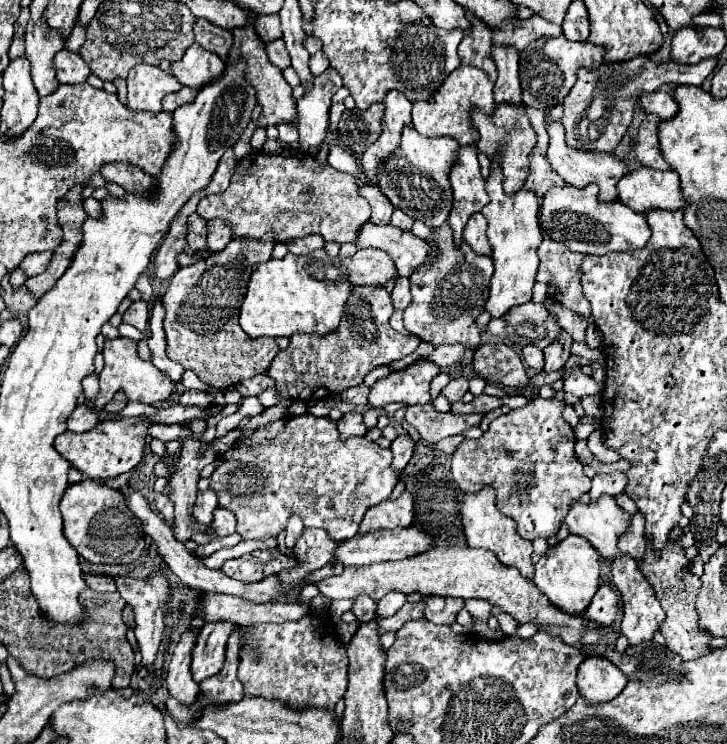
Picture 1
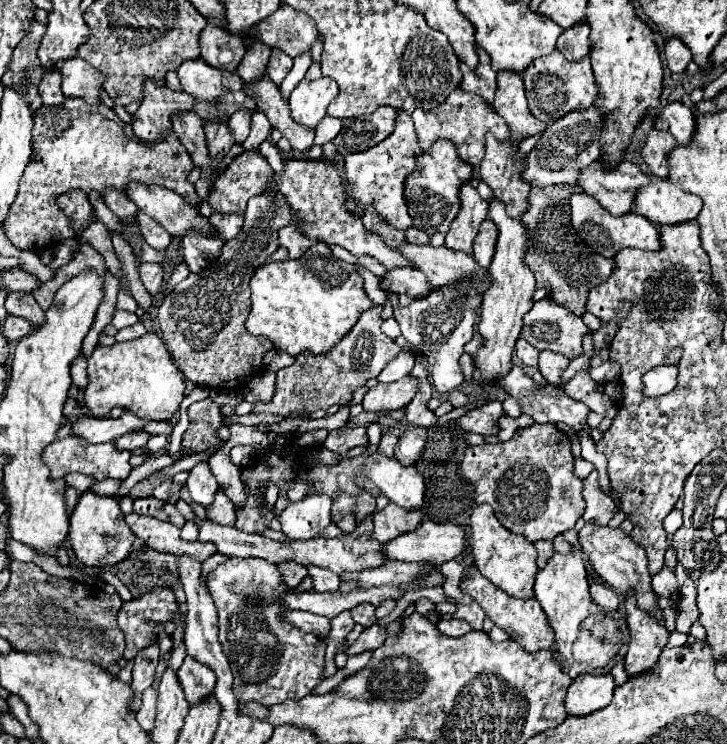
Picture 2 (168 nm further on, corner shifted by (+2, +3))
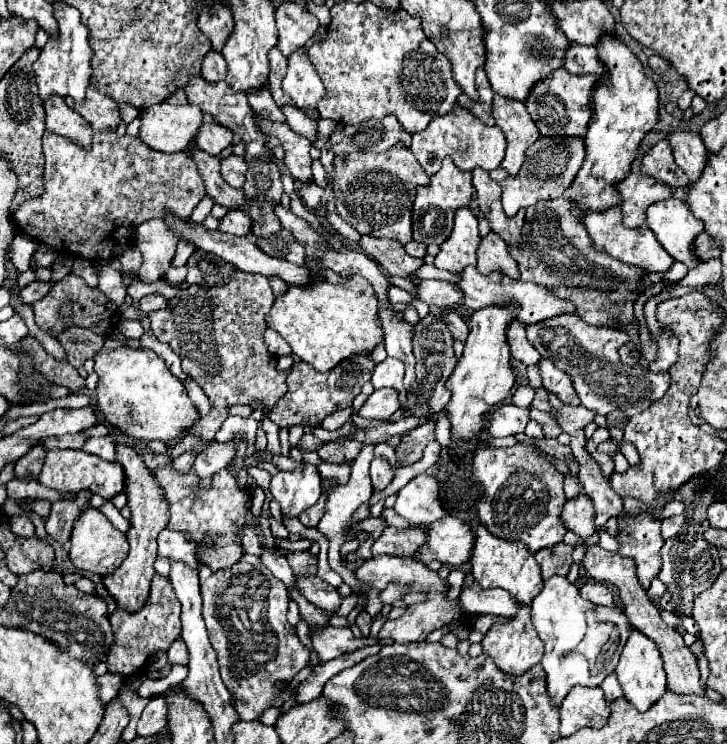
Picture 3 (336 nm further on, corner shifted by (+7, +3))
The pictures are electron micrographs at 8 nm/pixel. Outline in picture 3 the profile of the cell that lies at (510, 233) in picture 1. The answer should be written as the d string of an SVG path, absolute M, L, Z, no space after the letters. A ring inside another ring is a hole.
M510 306L482 308L472 314L470 334L464 344L464 354L458 360L458 364L446 384L446 388L452 392L452 398L450 398L444 412L450 420L450 430L452 430L454 440L476 438L482 432L486 416L494 410L494 406L510 396L516 376L510 366L506 328L512 320L514 320L514 316L510 312Z

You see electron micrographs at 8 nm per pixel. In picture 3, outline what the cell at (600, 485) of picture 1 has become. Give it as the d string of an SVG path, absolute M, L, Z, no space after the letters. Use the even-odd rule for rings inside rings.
M578 496L570 502L566 502L564 510L562 510L562 524L570 532L574 532L582 538L592 536L596 526L594 526L594 506L592 506L590 498L588 496Z

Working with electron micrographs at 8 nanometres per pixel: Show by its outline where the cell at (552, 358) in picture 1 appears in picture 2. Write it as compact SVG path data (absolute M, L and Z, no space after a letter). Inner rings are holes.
M545 350L539 354L539 372L553 386L561 384L561 372L567 368L567 364L569 360L563 354L557 354L551 350Z

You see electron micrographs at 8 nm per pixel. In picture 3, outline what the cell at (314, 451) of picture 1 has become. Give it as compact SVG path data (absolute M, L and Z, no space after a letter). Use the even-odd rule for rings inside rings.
M420 474L398 492L394 510L412 524L430 526L430 522L436 522L438 518L446 516L438 492L440 482L432 476Z

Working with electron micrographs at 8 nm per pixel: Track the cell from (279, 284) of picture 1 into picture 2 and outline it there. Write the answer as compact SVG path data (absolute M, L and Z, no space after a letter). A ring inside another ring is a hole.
M317 242L299 260L269 262L255 270L255 276L251 278L251 312L247 316L245 328L253 336L269 338L275 344L275 348L281 348L293 356L305 350L313 354L321 354L327 352L331 346L335 346L357 322L359 312L371 308L371 304L373 302L365 294L363 280L357 274L355 266L335 258L325 242Z

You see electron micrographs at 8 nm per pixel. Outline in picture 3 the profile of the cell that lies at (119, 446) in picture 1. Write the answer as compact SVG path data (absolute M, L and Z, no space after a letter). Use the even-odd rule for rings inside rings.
M48 450L38 482L46 488L58 492L80 492L90 490L92 494L102 496L104 500L112 500L116 494L124 490L124 472L118 462L106 462L94 454L86 454L82 450Z

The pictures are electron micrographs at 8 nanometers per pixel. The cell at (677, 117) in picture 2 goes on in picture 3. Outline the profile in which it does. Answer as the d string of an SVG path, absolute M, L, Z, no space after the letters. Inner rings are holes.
M678 130L668 136L668 142L674 148L676 164L686 172L690 182L696 182L708 160L708 150L706 150L700 134Z

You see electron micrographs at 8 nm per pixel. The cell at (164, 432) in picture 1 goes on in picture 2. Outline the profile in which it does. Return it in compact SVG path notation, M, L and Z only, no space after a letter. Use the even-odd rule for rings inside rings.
M139 430L139 432L131 432L131 434L125 434L125 436L117 438L117 440L115 440L115 444L117 444L121 450L135 450L135 448L145 446L149 438L151 438L151 434L149 434L149 432Z

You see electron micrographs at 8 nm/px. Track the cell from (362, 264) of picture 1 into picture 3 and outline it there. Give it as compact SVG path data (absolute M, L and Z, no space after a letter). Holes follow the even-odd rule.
M420 280L416 286L418 298L426 304L436 304L436 306L462 306L462 290L458 286L442 282L442 280Z

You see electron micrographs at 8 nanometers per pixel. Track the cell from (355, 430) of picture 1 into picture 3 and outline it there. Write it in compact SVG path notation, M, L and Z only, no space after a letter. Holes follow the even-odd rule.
M340 438L334 442L326 442L320 450L318 456L322 462L332 462L332 464L342 464L348 460L354 460L358 452L362 450L364 444L352 440L352 438Z

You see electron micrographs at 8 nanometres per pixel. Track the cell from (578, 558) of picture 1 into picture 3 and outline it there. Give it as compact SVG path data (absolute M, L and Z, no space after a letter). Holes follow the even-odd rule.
M562 576L546 580L530 608L532 622L544 642L540 664L546 672L548 696L554 708L562 706L562 700L568 696L572 686L600 686L602 680L614 672L618 656L632 630L626 616L620 618L620 614L608 612L608 620L604 620L604 608L582 600L578 588ZM610 614L614 614L614 618Z

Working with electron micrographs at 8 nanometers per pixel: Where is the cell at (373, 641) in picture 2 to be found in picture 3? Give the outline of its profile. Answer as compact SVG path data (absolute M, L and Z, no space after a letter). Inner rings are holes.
M374 644L374 646L368 646L368 648L356 650L356 652L352 652L352 654L342 654L342 656L338 656L338 658L326 662L326 664L324 664L324 662L318 664L318 666L310 672L310 676L298 684L298 688L296 688L296 704L306 704L306 702L318 698L318 696L322 694L324 684L326 684L332 676L336 676L338 672L342 672L342 670L346 670L346 668L350 668L350 666L362 662L362 660L368 658L368 656L374 656L378 650L380 650L380 644Z

